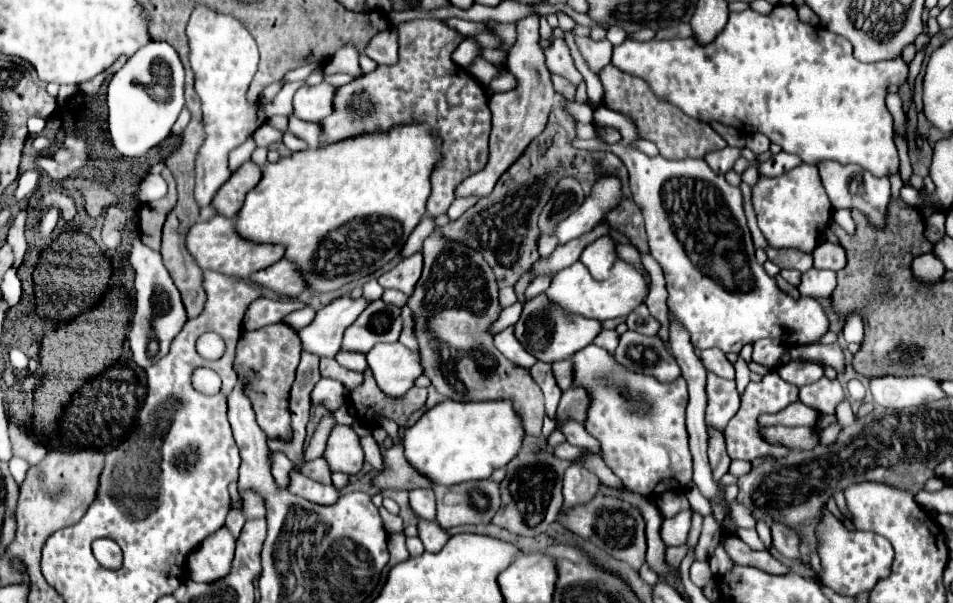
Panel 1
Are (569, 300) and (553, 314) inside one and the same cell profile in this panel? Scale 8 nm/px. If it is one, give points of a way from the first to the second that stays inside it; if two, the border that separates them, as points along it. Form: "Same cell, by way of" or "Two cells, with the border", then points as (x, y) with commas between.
Two cells, with the border (545, 293), (549, 299), (553, 300), (553, 303), (559, 304), (570, 314), (603, 321)

